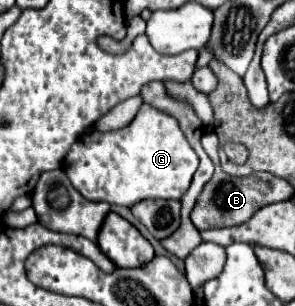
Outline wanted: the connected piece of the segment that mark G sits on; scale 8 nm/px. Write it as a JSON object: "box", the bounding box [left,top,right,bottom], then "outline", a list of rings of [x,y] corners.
{"box":[64,103,198,207],"outline":[[[142,103],[136,117],[122,129],[82,135],[64,159],[72,185],[90,201],[132,207],[142,199],[180,199],[198,169],[198,155],[188,145],[178,121]]]}

